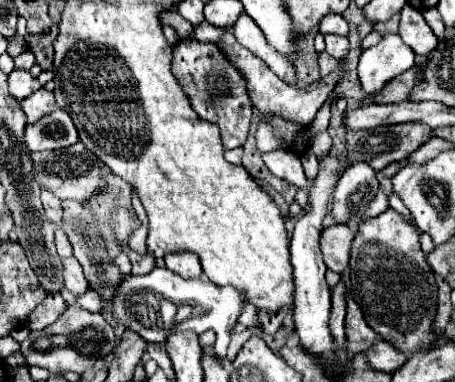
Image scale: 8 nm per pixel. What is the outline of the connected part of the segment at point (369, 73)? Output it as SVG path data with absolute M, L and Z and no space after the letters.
M383 34L381 40L363 50L359 58L359 80L365 94L375 94L385 82L415 66L413 50L399 34Z

